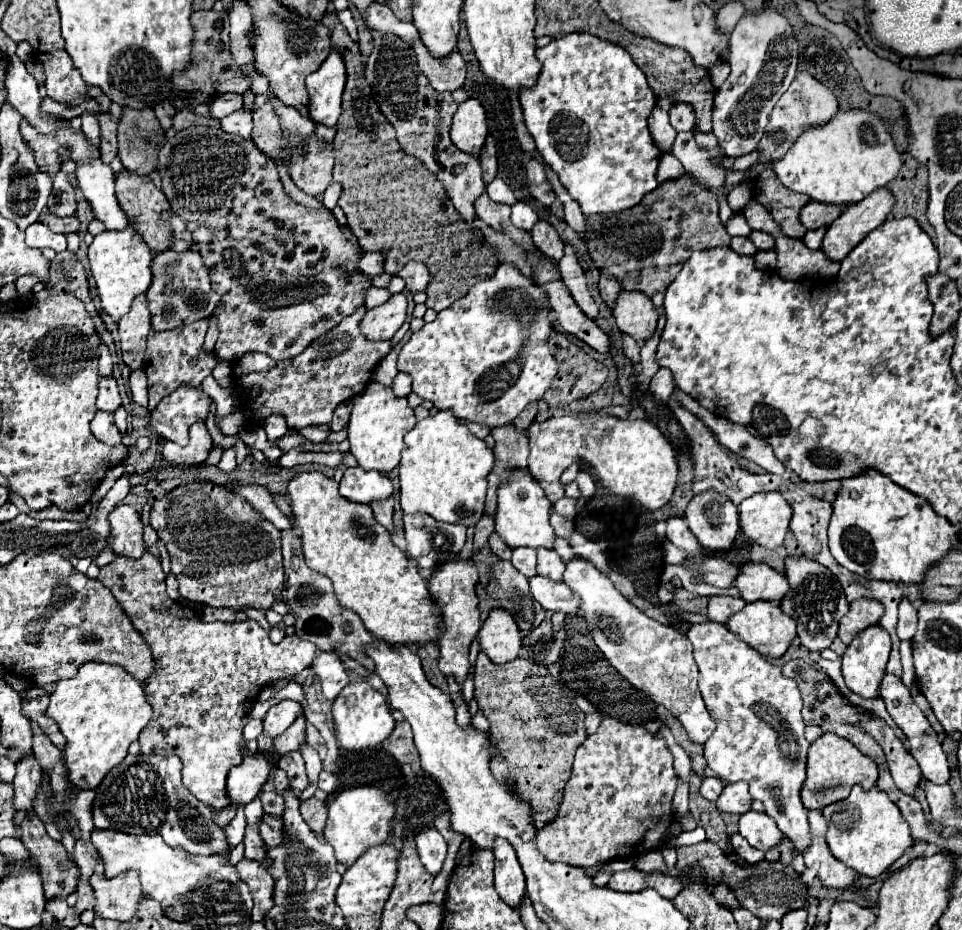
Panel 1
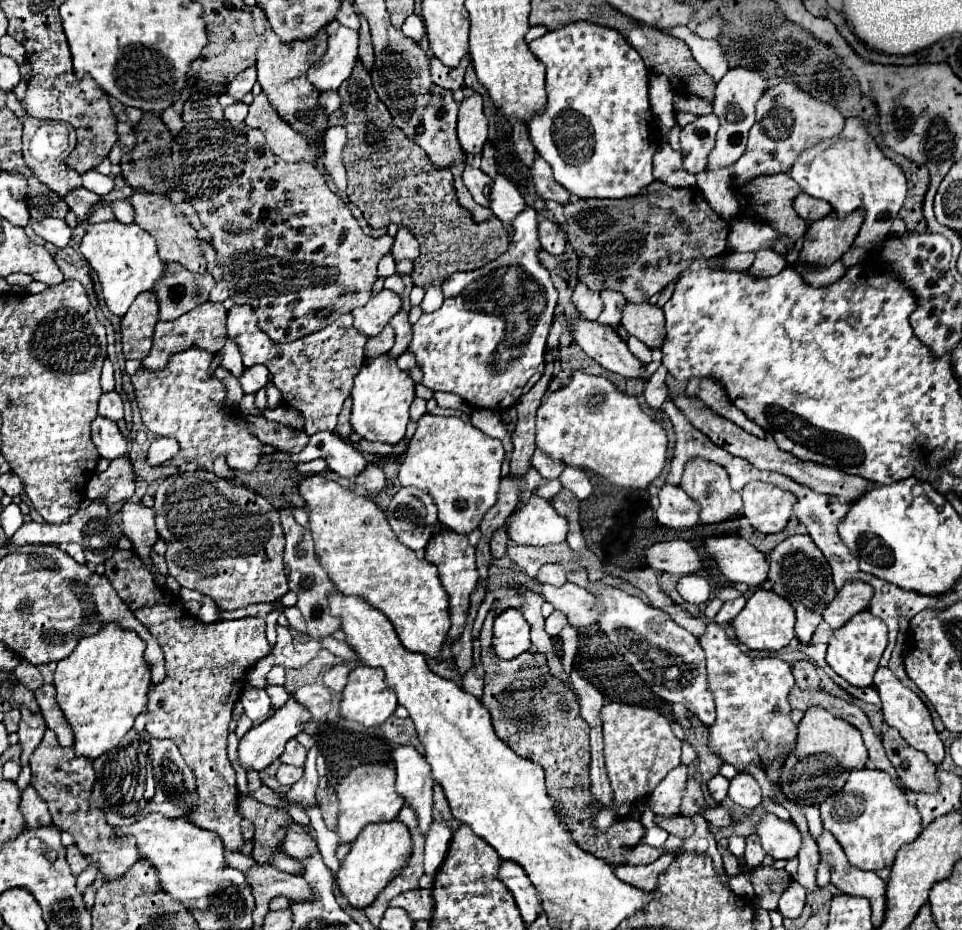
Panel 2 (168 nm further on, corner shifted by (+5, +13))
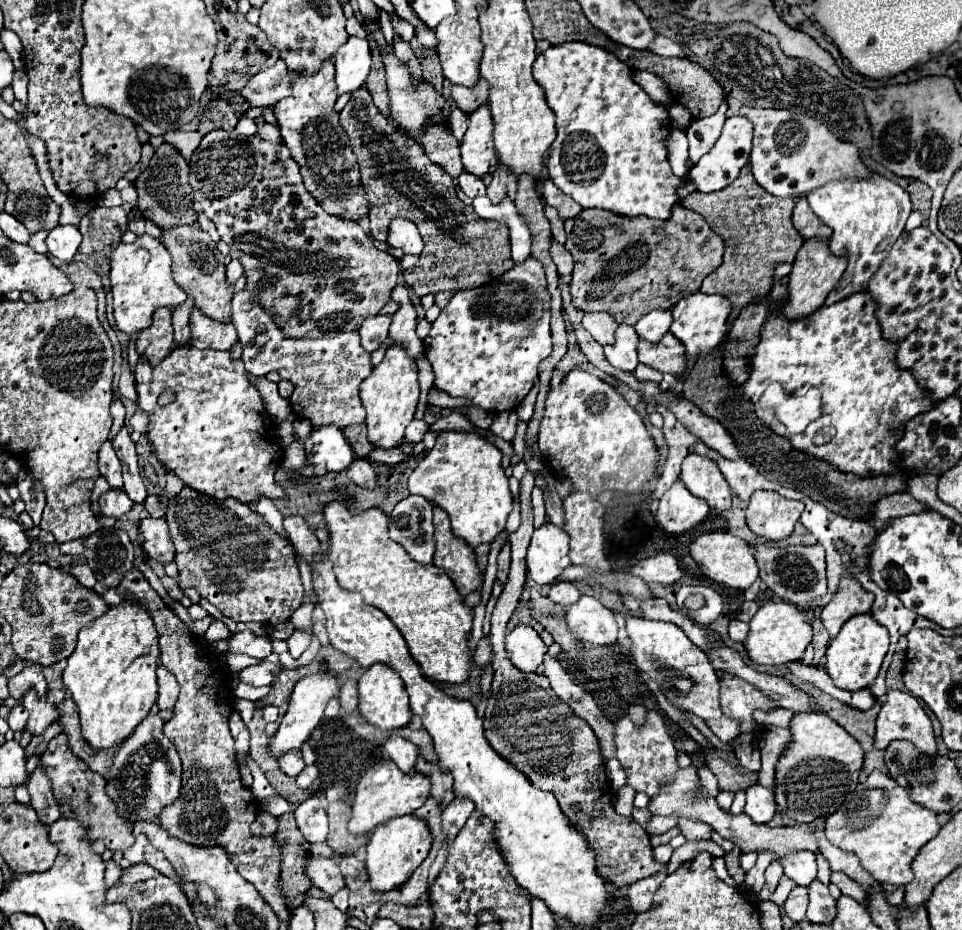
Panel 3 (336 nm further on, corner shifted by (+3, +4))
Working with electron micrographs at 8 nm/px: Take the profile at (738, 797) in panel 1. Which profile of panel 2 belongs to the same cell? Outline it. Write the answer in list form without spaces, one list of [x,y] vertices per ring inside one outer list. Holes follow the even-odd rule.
[[[738,773],[734,779],[730,779],[728,799],[732,799],[740,807],[754,809],[760,805],[762,793],[756,779],[750,773]]]

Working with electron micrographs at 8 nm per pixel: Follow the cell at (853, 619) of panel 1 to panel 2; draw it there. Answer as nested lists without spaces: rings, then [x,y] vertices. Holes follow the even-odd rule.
[[[850,581],[848,585],[844,585],[838,591],[836,599],[824,609],[824,621],[832,629],[840,629],[850,617],[868,609],[868,603],[870,603],[872,595],[874,595],[874,591],[868,583]]]

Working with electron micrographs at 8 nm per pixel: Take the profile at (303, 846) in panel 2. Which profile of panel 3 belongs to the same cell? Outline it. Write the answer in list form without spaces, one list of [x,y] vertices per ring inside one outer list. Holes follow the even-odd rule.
[[[308,858],[306,874],[310,876],[312,884],[320,888],[326,896],[334,896],[340,888],[344,888],[344,876],[332,858]]]

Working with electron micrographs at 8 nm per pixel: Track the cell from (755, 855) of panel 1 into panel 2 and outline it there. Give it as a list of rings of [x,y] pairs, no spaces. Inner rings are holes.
[[[750,835],[750,837],[746,837],[746,851],[744,851],[744,863],[752,869],[752,867],[758,867],[760,863],[762,863],[762,859],[764,859],[764,849],[760,847],[760,841],[754,837],[754,835]]]

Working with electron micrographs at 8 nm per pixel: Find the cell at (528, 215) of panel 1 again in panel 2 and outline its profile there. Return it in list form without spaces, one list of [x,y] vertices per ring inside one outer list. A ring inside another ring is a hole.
[[[524,207],[514,221],[514,237],[510,239],[508,249],[488,265],[476,271],[454,273],[442,285],[444,303],[434,313],[422,313],[422,317],[412,325],[412,341],[406,353],[416,357],[416,363],[422,371],[422,385],[432,391],[448,391],[462,397],[468,405],[478,409],[492,409],[496,413],[504,413],[522,395],[522,387],[526,381],[542,369],[544,365],[544,351],[546,351],[546,337],[550,331],[550,323],[554,317],[554,307],[558,299],[558,291],[554,289],[548,271],[538,261],[538,213],[532,207]],[[502,283],[520,283],[522,287],[508,287],[504,289],[504,297],[498,299],[498,291],[502,291]],[[524,309],[514,317],[512,329],[508,323],[508,311]]]

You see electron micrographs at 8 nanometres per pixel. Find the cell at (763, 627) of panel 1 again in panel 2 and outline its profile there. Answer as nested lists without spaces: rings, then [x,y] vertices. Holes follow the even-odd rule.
[[[758,589],[754,595],[748,597],[746,607],[736,615],[732,627],[738,641],[744,643],[748,649],[756,649],[756,651],[778,651],[796,637],[792,605],[786,599],[778,597],[774,591],[766,591],[766,589]]]

